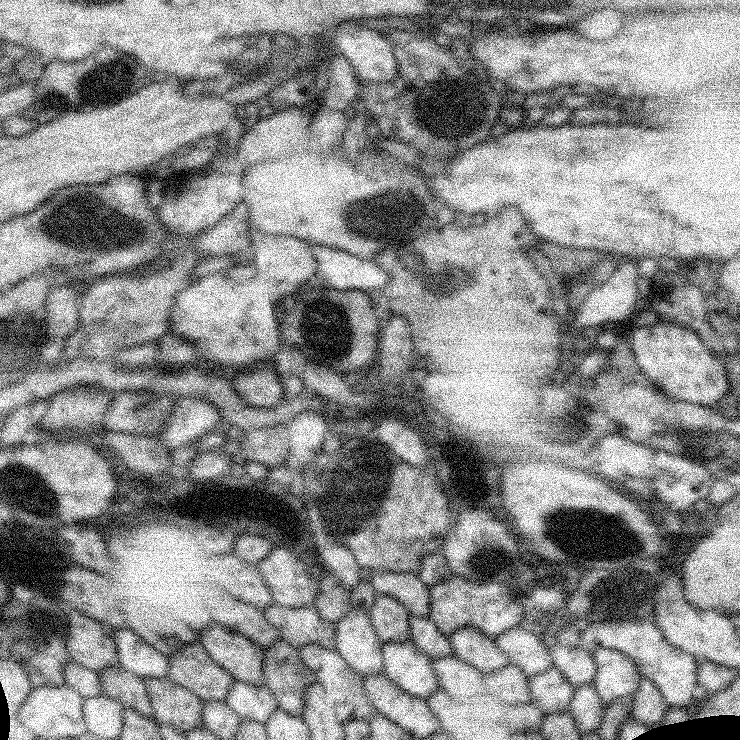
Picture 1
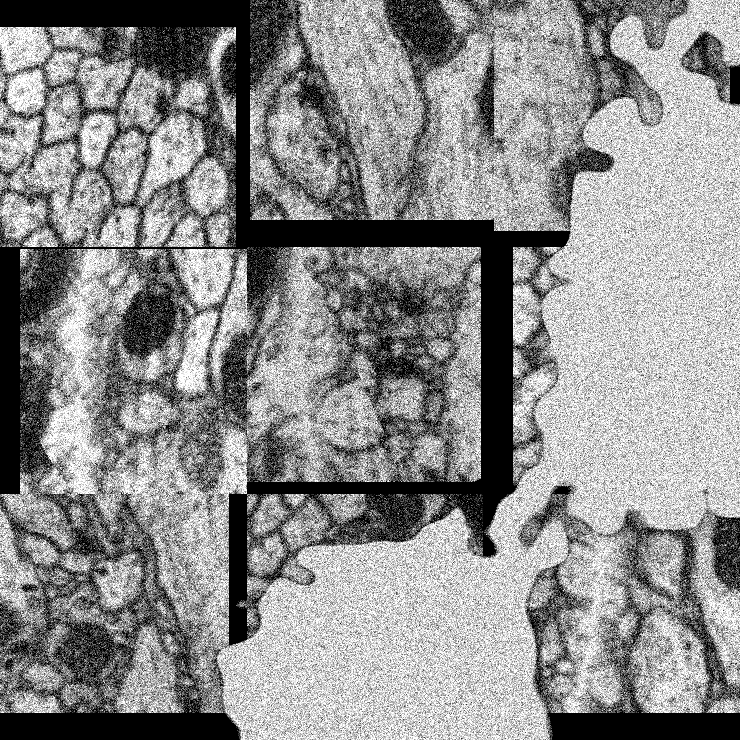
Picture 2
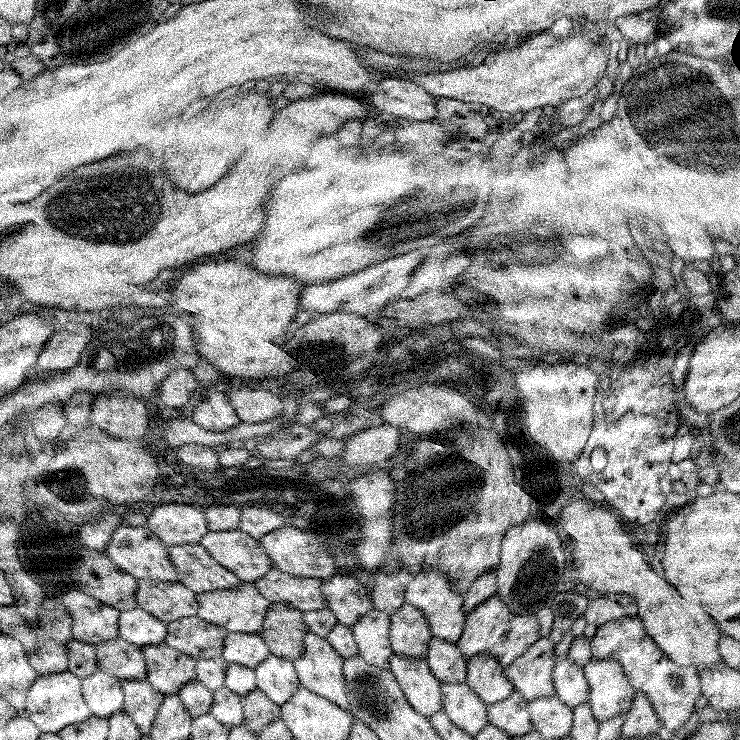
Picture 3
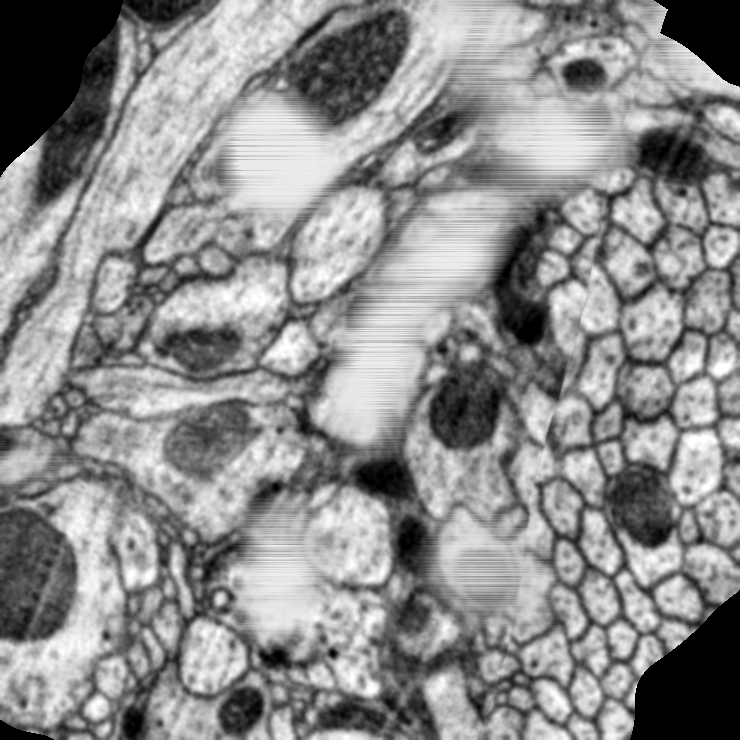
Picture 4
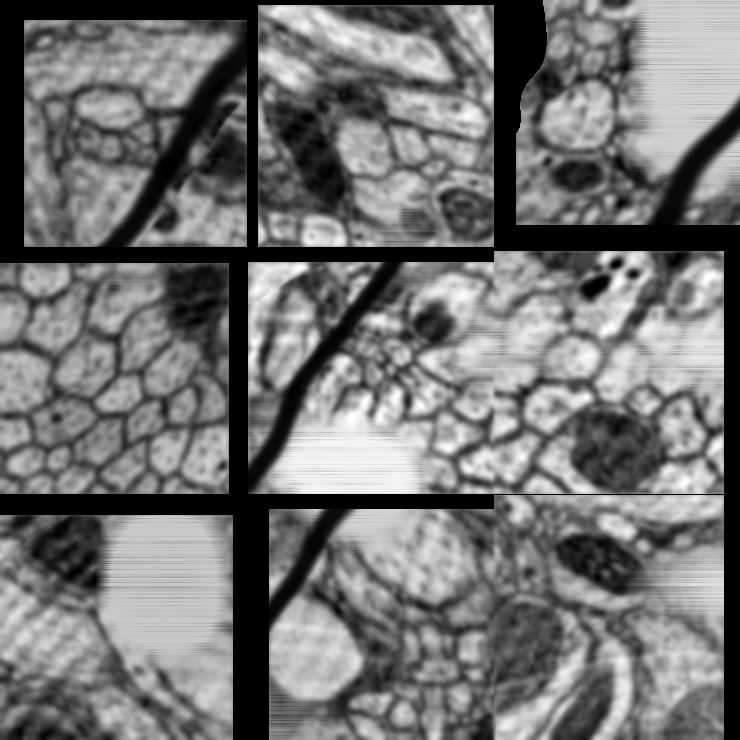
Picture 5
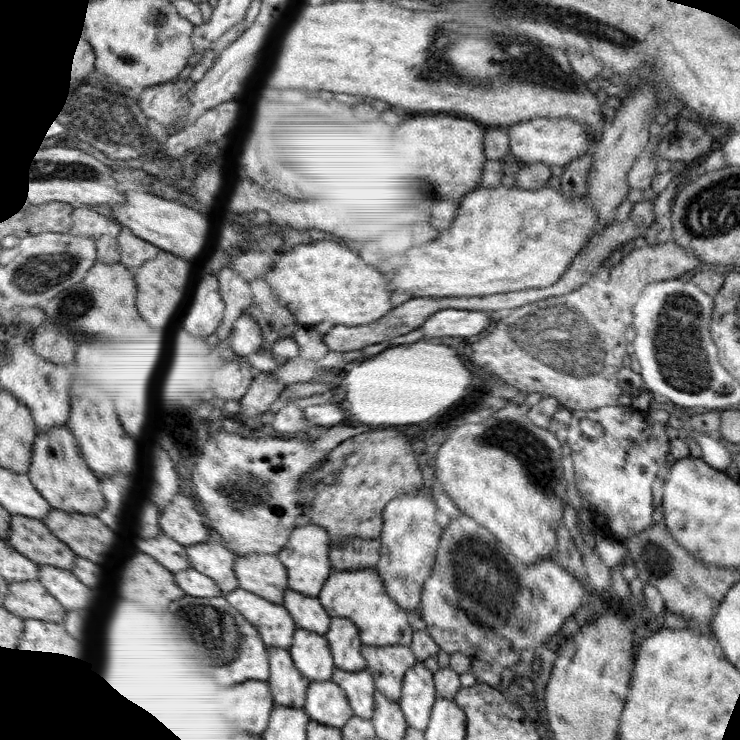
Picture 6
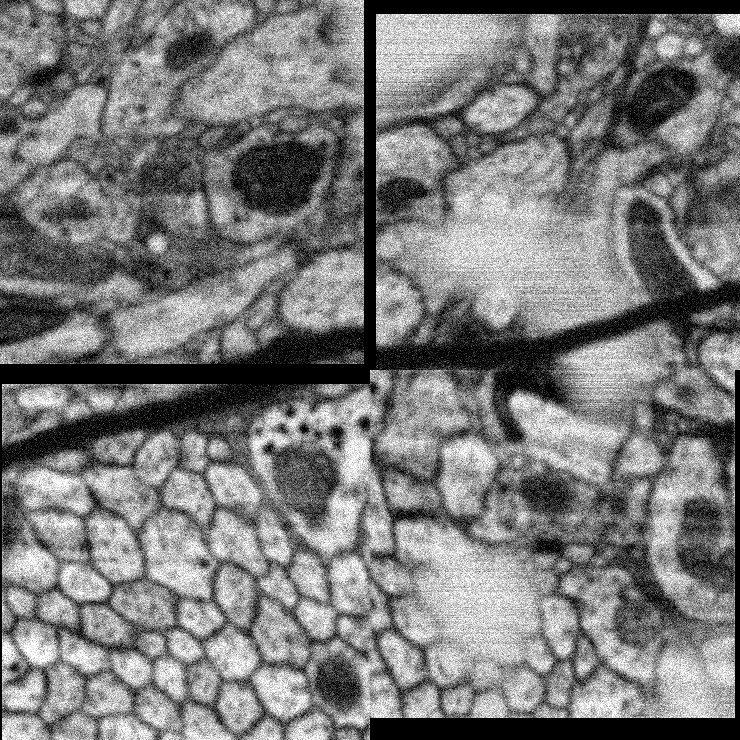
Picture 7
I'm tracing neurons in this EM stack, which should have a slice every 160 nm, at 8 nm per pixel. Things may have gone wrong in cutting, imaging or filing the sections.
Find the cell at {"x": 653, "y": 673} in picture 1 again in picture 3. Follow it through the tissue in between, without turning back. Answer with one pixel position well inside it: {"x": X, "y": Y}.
{"x": 675, "y": 689}

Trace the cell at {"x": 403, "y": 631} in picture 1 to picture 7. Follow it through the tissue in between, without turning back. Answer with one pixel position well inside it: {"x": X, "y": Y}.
{"x": 351, "y": 587}

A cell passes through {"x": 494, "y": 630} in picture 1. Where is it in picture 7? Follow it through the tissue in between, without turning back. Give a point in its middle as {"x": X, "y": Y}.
{"x": 437, "y": 541}

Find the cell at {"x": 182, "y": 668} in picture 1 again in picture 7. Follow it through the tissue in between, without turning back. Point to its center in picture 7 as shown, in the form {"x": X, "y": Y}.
{"x": 148, "y": 606}

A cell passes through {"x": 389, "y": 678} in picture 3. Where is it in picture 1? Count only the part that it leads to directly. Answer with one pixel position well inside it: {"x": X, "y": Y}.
{"x": 415, "y": 714}

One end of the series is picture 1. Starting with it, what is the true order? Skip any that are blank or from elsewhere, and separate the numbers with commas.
1, 2, 3, 4, 5, 6, 7

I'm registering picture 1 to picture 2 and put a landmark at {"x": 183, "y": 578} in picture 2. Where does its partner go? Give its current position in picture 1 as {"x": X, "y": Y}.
{"x": 389, "y": 0}

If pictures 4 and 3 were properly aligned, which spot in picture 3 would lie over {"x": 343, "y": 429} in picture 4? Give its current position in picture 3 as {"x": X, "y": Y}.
{"x": 479, "y": 339}

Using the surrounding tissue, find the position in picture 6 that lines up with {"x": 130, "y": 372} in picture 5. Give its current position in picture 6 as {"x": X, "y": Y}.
{"x": 12, "y": 479}

